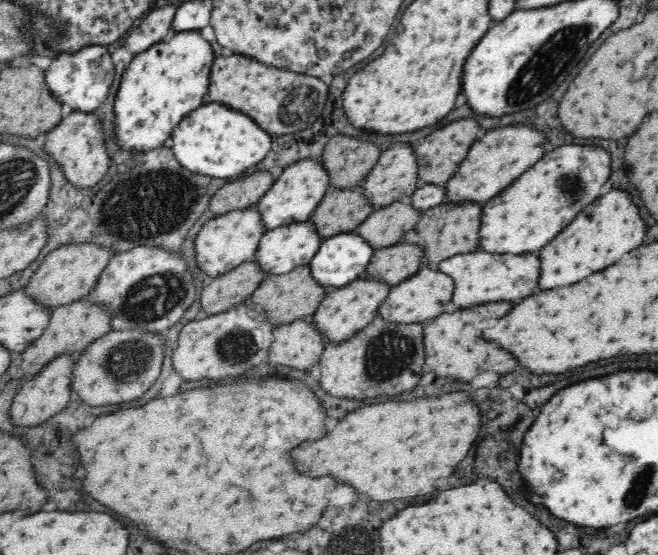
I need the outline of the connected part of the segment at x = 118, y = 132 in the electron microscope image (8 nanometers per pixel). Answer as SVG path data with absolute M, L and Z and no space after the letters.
M185 31L174 33L134 56L121 76L114 101L115 135L121 148L140 152L162 146L164 140L171 136L174 126L186 114L203 105L210 86L211 66L216 58L210 43L202 37L200 31Z

